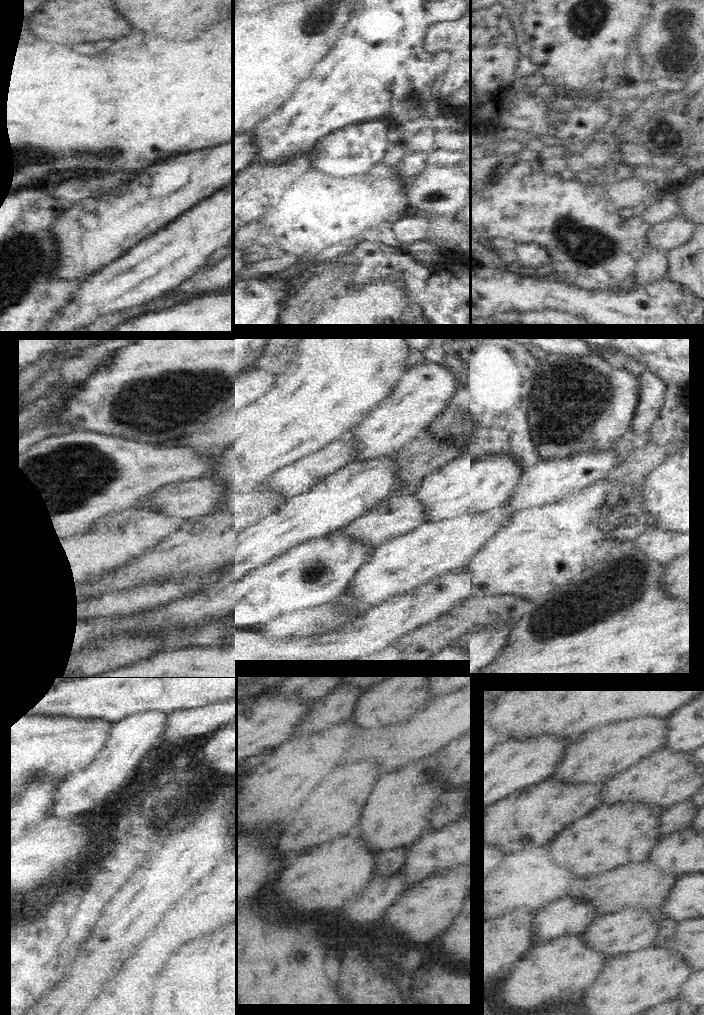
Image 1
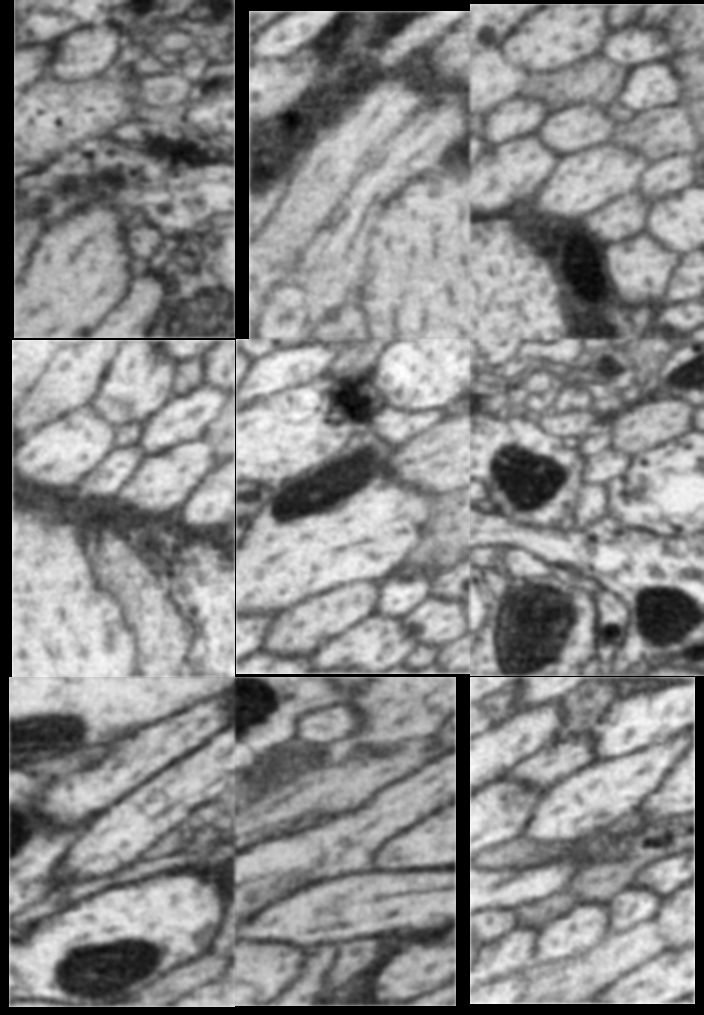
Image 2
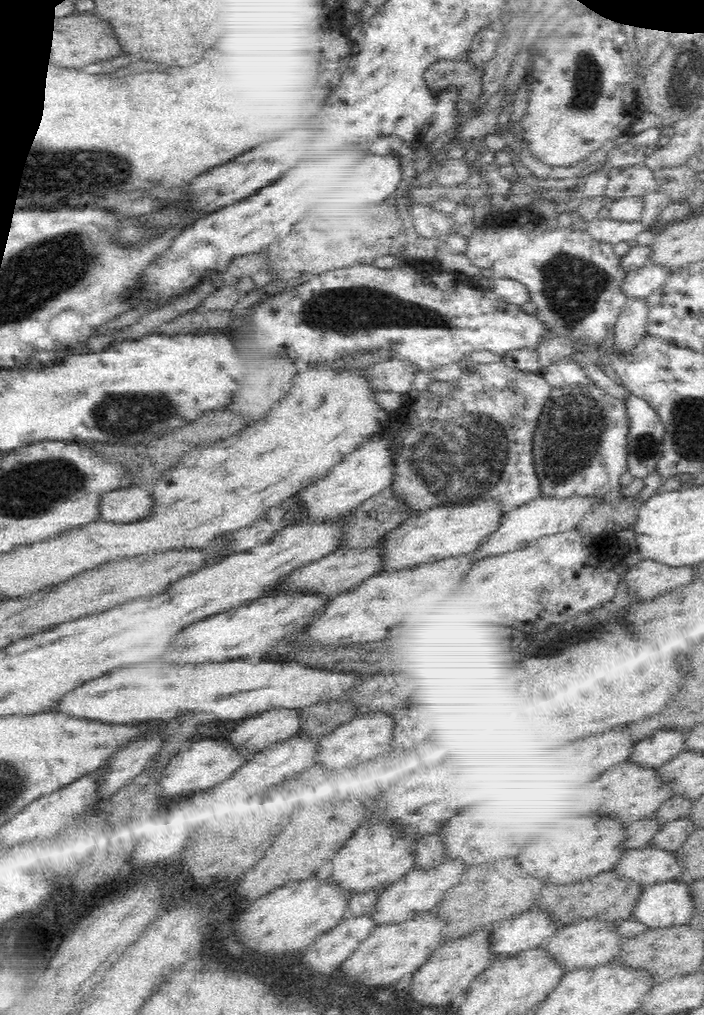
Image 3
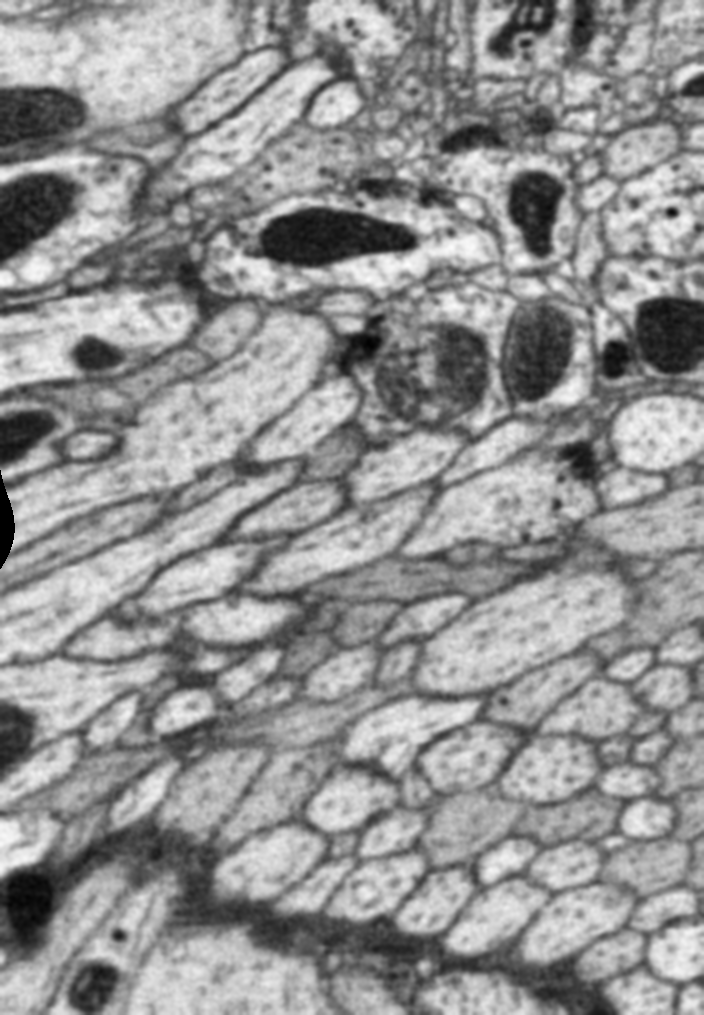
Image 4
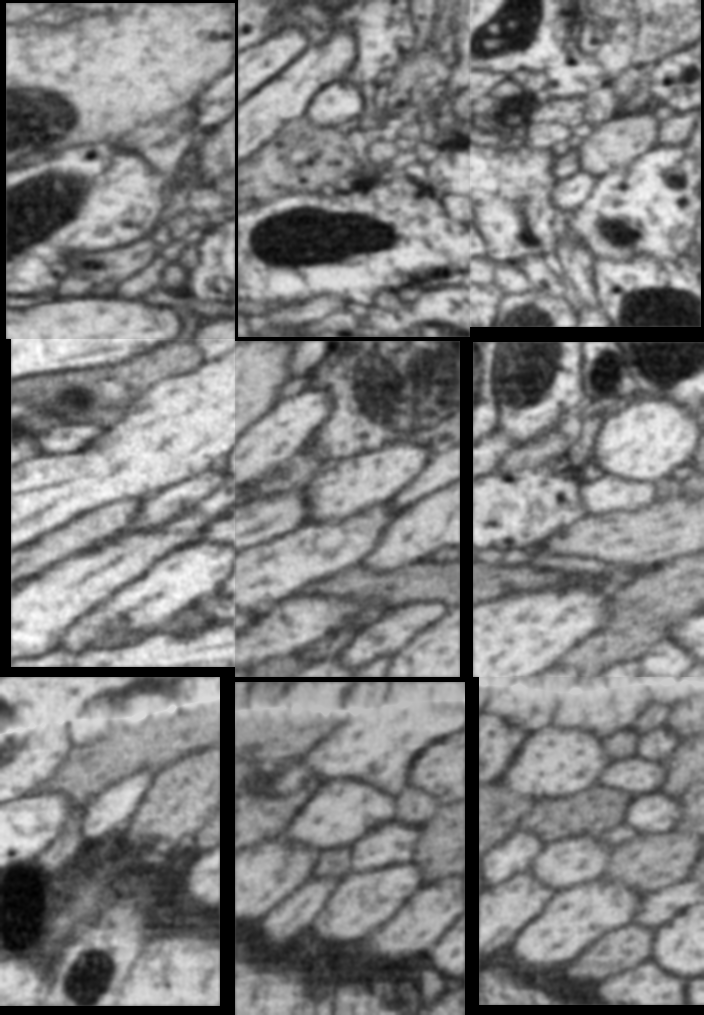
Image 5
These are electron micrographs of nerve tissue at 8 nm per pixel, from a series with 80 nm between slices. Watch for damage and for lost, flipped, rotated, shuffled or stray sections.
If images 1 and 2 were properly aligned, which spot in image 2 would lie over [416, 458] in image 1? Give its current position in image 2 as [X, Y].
[601, 688]

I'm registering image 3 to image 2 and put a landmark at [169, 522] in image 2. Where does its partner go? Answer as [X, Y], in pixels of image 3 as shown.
[409, 984]

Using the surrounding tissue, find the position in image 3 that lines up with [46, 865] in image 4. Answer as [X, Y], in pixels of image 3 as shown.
[52, 913]

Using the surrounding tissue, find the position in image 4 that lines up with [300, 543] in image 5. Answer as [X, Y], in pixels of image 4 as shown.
[318, 540]

